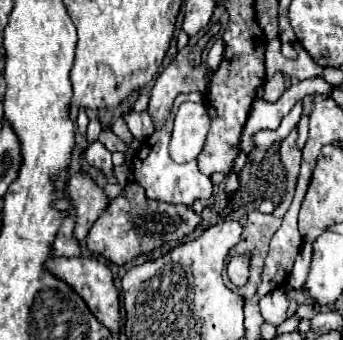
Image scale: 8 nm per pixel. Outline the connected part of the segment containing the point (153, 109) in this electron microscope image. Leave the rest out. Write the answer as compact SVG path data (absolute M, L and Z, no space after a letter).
M174 57L172 63L162 71L162 75L156 79L156 85L150 93L150 105L148 113L154 121L154 127L164 127L172 103L180 93L190 93L194 89L206 91L208 79L204 77L202 67L192 67L188 63L188 57Z

